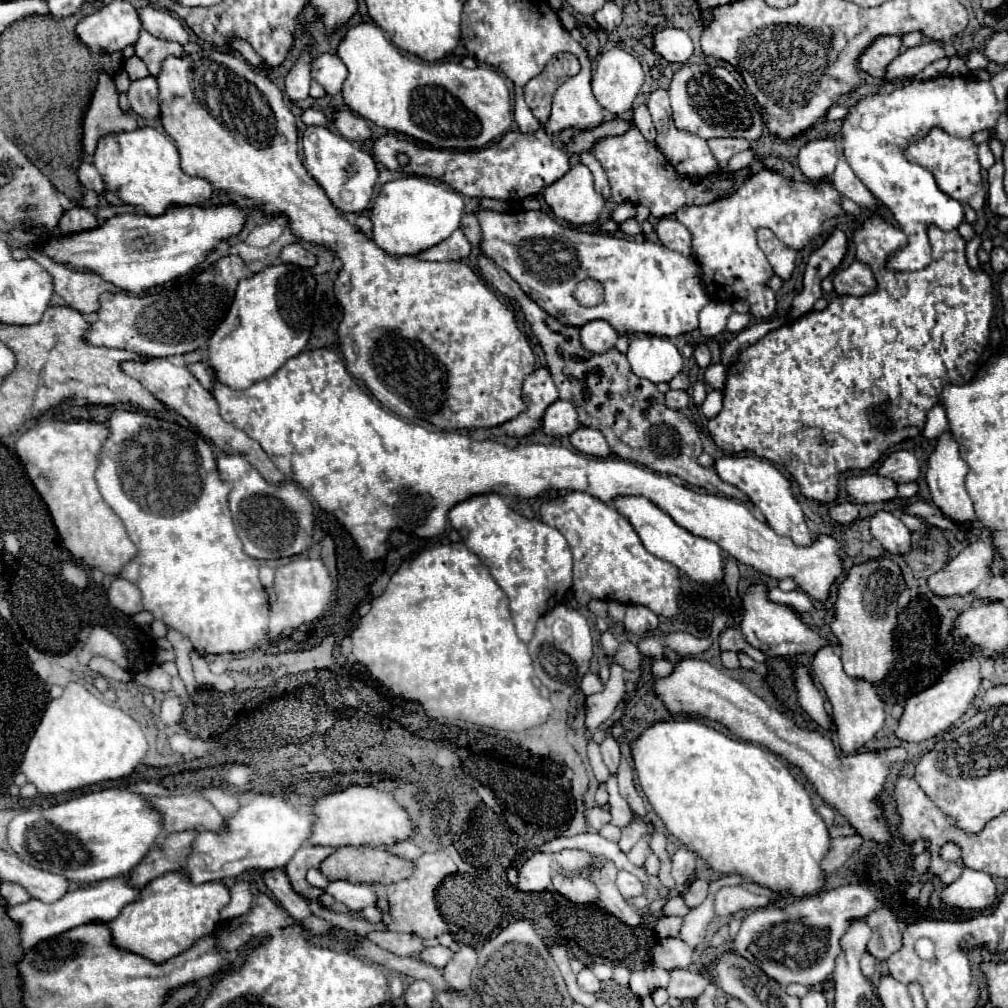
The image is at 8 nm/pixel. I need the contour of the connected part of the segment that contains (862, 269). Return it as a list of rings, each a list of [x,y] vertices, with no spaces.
[[[852,262],[848,268],[844,270],[836,270],[834,278],[834,292],[836,294],[848,294],[848,296],[864,296],[870,294],[876,288],[876,280],[872,276],[872,272],[868,270],[868,266],[864,266],[862,262]]]

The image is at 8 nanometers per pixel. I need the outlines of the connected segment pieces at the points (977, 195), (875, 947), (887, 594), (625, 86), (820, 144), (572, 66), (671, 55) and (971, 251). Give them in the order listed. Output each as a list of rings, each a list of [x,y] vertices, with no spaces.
[[[932,128],[924,140],[914,142],[906,150],[906,158],[910,162],[916,162],[916,164],[928,168],[934,174],[934,178],[936,178],[936,182],[944,194],[952,196],[958,202],[970,204],[974,210],[980,210],[984,206],[986,190],[982,186],[982,174],[980,174],[982,168],[978,162],[978,144],[974,144],[972,138],[958,138],[958,136],[950,136],[942,128]]]
[[[884,906],[884,908],[872,910],[866,916],[866,922],[872,928],[872,938],[868,940],[868,952],[876,960],[886,960],[890,954],[900,950],[902,934],[898,932],[896,914],[892,912],[892,908]]]
[[[886,558],[852,566],[848,572],[848,578],[838,590],[832,632],[840,642],[842,666],[850,678],[860,678],[878,686],[890,674],[894,662],[896,604],[904,590],[906,584],[898,564]]]
[[[612,48],[598,58],[598,66],[592,76],[592,92],[598,104],[612,114],[620,116],[630,110],[642,84],[642,64],[630,52]]]
[[[834,138],[812,140],[800,150],[798,166],[808,180],[812,180],[812,182],[826,180],[834,174],[840,150],[842,150],[842,146]]]
[[[558,54],[552,58],[544,70],[534,76],[526,86],[524,86],[524,96],[526,104],[532,108],[536,118],[548,116],[550,114],[550,104],[554,98],[554,92],[562,82],[566,82],[570,76],[576,76],[580,70],[580,62],[572,54]]]
[[[664,28],[662,32],[656,32],[654,50],[658,50],[658,54],[670,64],[684,64],[694,54],[690,36],[678,28]]]
[[[978,235],[966,243],[966,259],[971,268],[979,268],[980,262],[977,256],[978,249],[981,244],[981,238]]]

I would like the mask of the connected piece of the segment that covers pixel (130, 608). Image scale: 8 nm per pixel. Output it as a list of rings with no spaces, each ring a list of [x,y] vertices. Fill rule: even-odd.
[[[116,578],[108,590],[108,600],[110,604],[124,612],[124,614],[136,614],[142,610],[142,594],[140,590],[128,582],[128,580],[122,580],[122,578]]]

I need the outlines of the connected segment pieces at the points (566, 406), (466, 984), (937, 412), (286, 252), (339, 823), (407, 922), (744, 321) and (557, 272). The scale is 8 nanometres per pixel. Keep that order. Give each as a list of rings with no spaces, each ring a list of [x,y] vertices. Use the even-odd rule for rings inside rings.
[[[556,400],[542,418],[542,430],[548,436],[570,436],[580,426],[576,408],[564,400]]]
[[[462,946],[454,958],[444,966],[442,976],[454,990],[470,990],[470,974],[476,966],[476,950]]]
[[[936,404],[934,410],[928,412],[928,420],[926,420],[926,426],[924,426],[924,438],[928,440],[936,440],[942,432],[948,430],[948,418],[946,418],[946,412],[942,408],[942,404]]]
[[[298,242],[288,244],[288,246],[282,250],[280,260],[282,260],[282,262],[288,262],[288,264],[298,264],[298,266],[304,266],[304,268],[312,268],[312,266],[316,266],[316,262],[318,262],[316,256],[310,254],[308,250],[304,250]]]
[[[350,786],[346,790],[328,794],[314,804],[316,824],[312,828],[310,844],[314,846],[380,846],[402,842],[412,836],[412,822],[396,800],[372,786]]]
[[[424,852],[420,858],[414,860],[414,874],[408,876],[402,882],[396,884],[374,884],[374,892],[378,896],[378,908],[382,912],[384,924],[388,930],[398,930],[398,932],[412,932],[420,938],[436,938],[444,932],[448,932],[448,924],[442,920],[436,900],[434,900],[434,890],[438,884],[450,874],[450,856],[444,852]]]
[[[732,312],[730,318],[728,318],[728,324],[726,324],[726,330],[732,332],[732,334],[738,334],[738,332],[742,332],[750,322],[752,322],[752,316],[750,316],[750,314]]]
[[[476,210],[474,212],[482,230],[480,250],[492,258],[502,270],[506,270],[520,288],[550,316],[566,326],[584,326],[592,320],[606,320],[620,334],[652,334],[676,338],[680,334],[688,334],[698,328],[698,312],[708,302],[706,294],[696,294],[694,286],[694,262],[678,252],[664,248],[662,244],[652,242],[634,242],[626,238],[618,238],[612,234],[588,234],[576,228],[564,228],[544,210],[528,210],[528,212],[496,212],[496,210]],[[584,278],[594,278],[604,286],[604,304],[594,308],[582,308],[572,292],[574,284]]]

